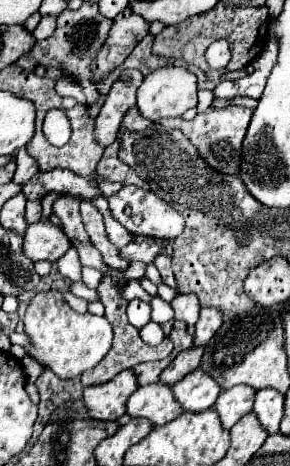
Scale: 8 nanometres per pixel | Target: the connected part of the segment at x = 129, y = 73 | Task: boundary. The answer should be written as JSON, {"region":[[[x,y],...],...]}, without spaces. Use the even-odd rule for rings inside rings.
{"region":[[[127,69],[121,77],[111,85],[111,91],[105,97],[105,103],[95,121],[95,133],[101,145],[111,145],[115,141],[119,123],[125,111],[135,105],[135,91],[143,83],[143,75],[137,69]]]}

